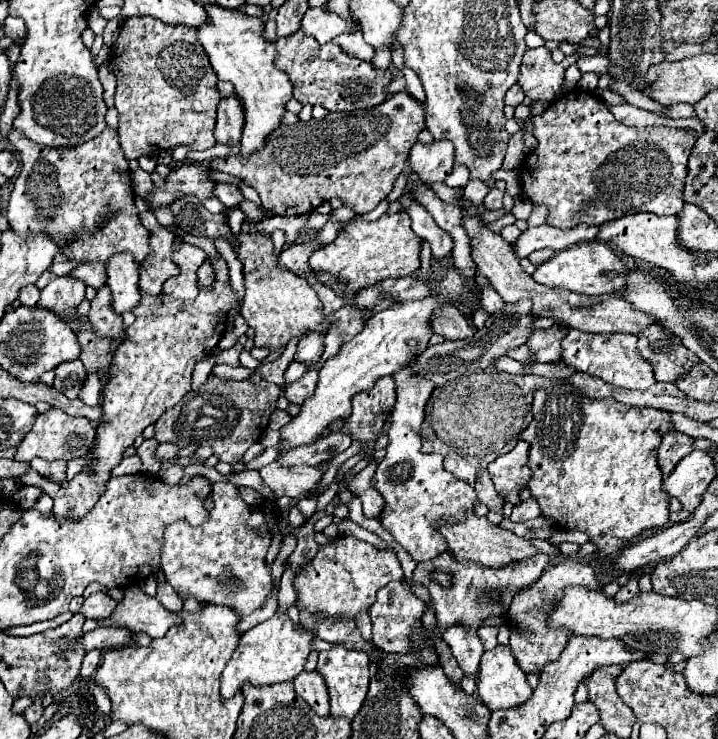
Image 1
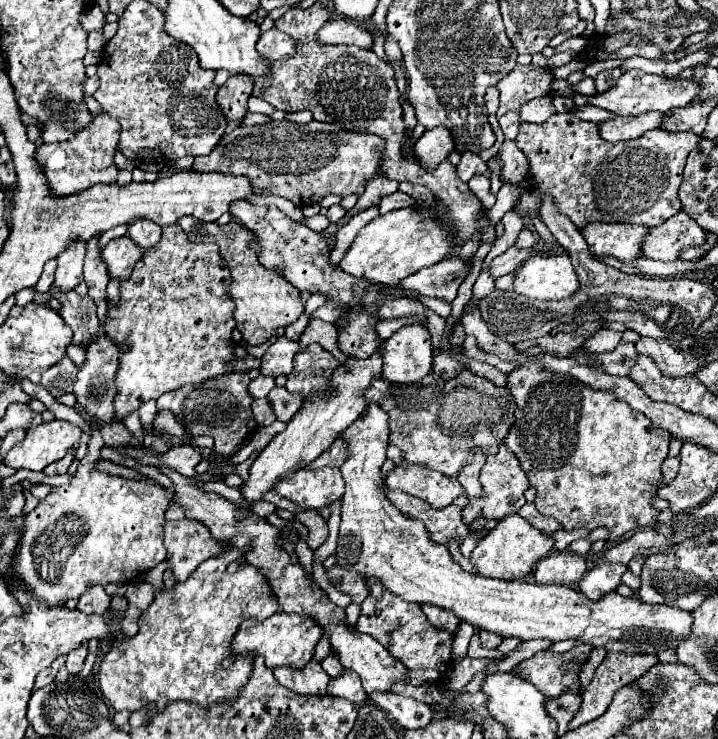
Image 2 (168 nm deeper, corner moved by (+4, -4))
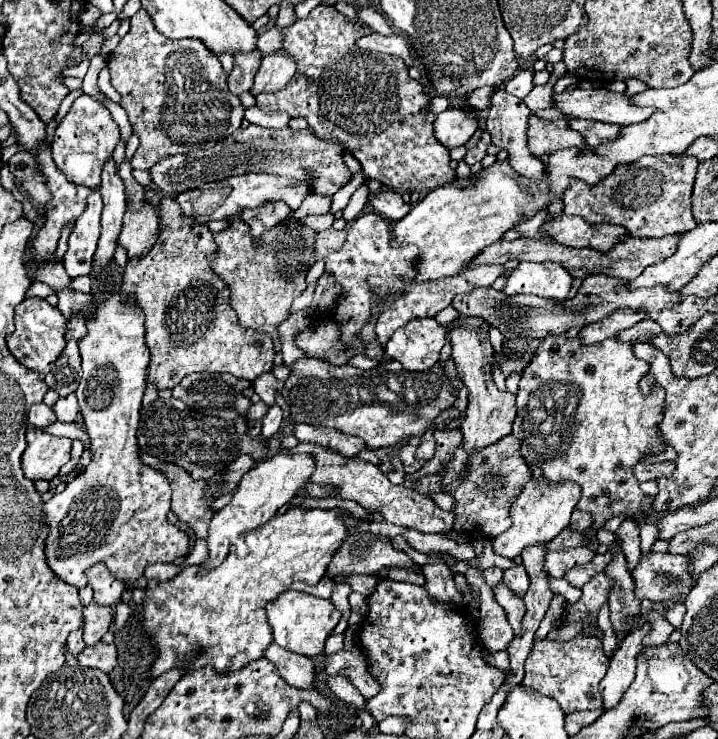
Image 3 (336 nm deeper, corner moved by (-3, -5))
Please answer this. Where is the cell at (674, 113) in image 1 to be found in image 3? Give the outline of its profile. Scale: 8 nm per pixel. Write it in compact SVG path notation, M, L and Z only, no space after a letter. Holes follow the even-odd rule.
M569 120L567 126L575 132L579 132L589 146L599 146L603 140L615 140L615 132L619 132L621 126L617 124L603 124L593 120Z

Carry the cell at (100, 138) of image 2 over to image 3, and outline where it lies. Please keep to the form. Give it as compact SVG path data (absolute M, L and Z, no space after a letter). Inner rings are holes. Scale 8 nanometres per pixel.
M83 94L73 102L69 114L55 130L53 160L57 168L67 176L67 180L87 188L97 188L101 180L101 168L113 156L119 138L119 126L113 122L109 110L93 96Z

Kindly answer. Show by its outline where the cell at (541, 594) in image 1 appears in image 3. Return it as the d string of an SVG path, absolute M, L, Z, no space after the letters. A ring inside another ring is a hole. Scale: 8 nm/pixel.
M587 546L581 548L561 548L561 550L549 550L545 560L545 570L551 578L563 578L565 572L573 566L581 566L591 562L595 552Z

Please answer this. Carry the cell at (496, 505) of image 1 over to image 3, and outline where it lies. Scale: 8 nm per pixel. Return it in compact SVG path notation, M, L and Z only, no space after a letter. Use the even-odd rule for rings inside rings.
M453 320L449 324L449 342L453 346L453 362L457 366L457 372L461 374L463 384L469 388L469 406L465 412L465 420L461 424L463 448L479 450L511 434L511 424L517 414L515 396L511 392L499 392L491 380L489 366L491 366L493 346L489 342L489 322L483 322L479 328L471 330L459 324L459 320Z

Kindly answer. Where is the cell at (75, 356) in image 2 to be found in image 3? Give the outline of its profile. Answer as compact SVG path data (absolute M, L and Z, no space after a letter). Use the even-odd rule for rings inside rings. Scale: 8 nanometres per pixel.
M77 314L75 318L69 318L67 320L67 332L65 332L65 338L67 340L81 340L81 336L87 334L87 328L85 328L85 318L81 314Z

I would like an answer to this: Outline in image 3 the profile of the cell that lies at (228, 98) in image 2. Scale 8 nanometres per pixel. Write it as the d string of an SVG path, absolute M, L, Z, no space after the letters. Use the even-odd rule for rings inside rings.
M255 48L249 54L235 54L233 58L235 58L235 66L229 74L229 92L239 96L241 92L249 92L253 78L259 70L263 54L261 54L259 48Z

